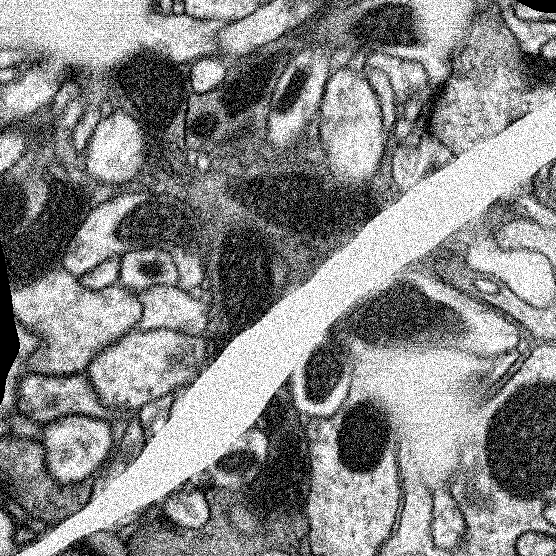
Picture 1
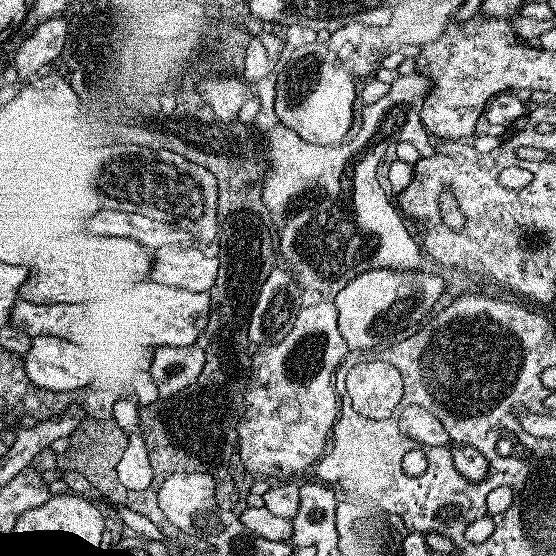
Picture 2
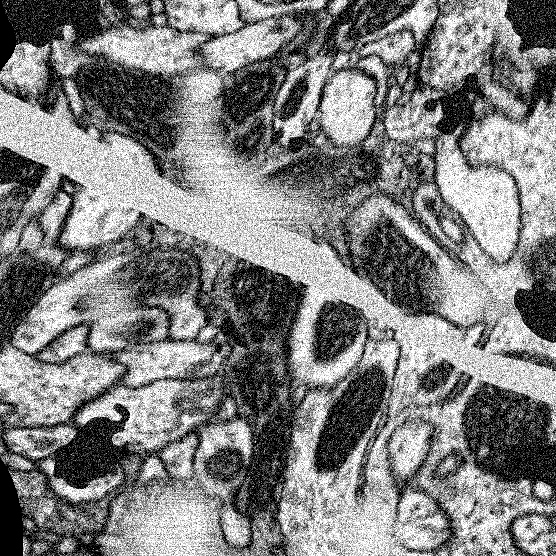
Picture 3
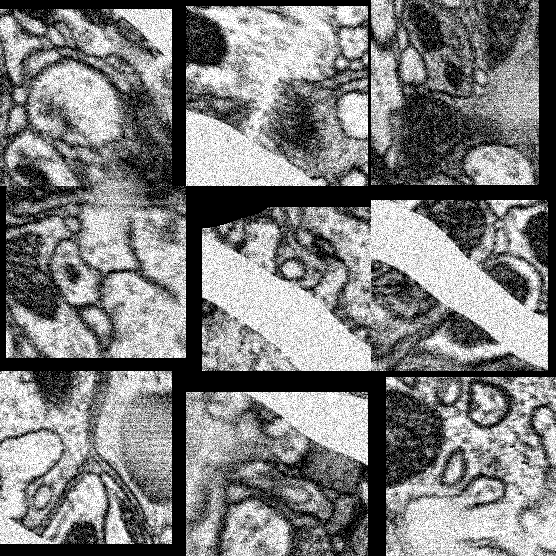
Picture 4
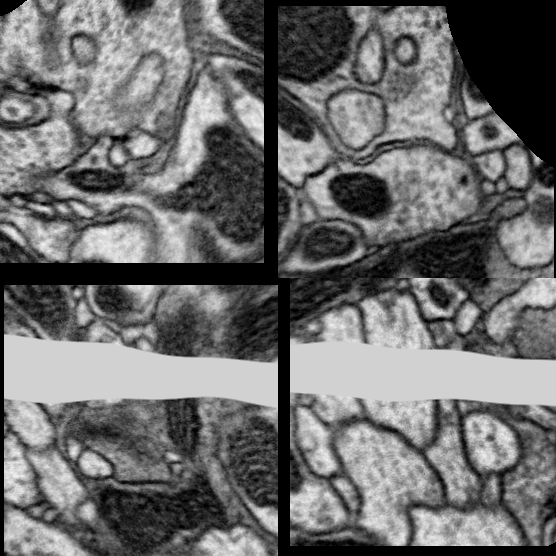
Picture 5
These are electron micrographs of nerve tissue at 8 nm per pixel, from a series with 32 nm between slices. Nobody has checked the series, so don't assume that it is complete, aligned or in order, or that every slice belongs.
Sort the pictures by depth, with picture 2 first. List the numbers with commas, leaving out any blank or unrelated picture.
2, 5, 4, 1, 3

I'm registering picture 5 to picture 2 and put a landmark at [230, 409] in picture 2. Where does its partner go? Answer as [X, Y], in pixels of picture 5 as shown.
[433, 242]

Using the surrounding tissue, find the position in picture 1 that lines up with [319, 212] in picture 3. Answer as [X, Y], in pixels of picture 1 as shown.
[303, 245]

